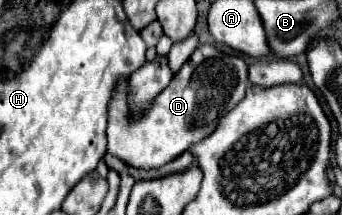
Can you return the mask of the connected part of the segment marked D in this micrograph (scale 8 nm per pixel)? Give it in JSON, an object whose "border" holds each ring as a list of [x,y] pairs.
{"border":[[[203,44],[173,76],[173,82],[157,96],[157,102],[153,102],[149,112],[143,118],[129,122],[125,80],[119,84],[119,90],[109,106],[107,152],[135,168],[161,168],[167,162],[175,160],[179,154],[187,152],[199,140],[207,138],[217,128],[219,120],[241,102],[247,84],[247,64],[241,56],[223,54],[215,46]]]}

